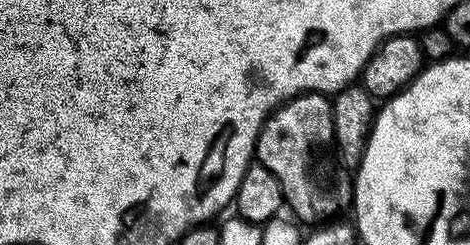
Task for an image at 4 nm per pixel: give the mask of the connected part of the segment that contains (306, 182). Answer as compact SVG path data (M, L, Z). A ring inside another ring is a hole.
M310 92L289 99L266 118L257 133L254 155L278 180L286 207L311 222L335 213L341 206L338 192L329 181L319 177L333 149L332 101L324 94Z

